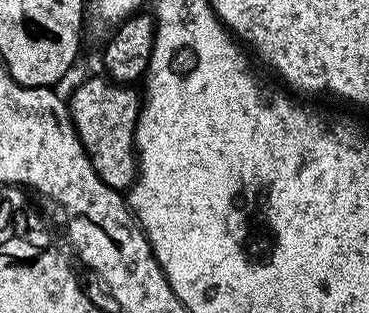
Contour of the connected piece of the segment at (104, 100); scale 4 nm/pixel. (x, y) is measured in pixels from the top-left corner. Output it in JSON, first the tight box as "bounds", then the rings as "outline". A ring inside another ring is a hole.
{"bounds":[69,76,141,190],"outline":[[[106,76],[91,77],[83,81],[69,96],[71,118],[77,135],[97,171],[109,187],[130,190],[137,172],[135,128],[139,118],[141,93],[130,84],[116,84]]]}

